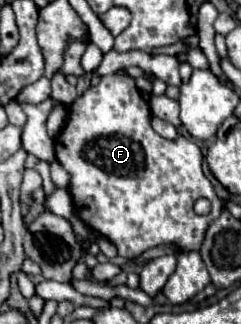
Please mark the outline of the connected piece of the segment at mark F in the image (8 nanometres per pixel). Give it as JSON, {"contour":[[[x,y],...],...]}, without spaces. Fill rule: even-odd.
{"contour":[[[117,70],[111,76],[103,76],[99,84],[91,86],[83,96],[79,96],[69,108],[69,120],[63,132],[55,138],[57,160],[71,174],[71,198],[73,212],[91,230],[107,236],[119,250],[119,256],[133,260],[145,250],[161,244],[177,244],[183,250],[199,250],[207,234],[209,224],[219,218],[223,204],[213,192],[211,182],[201,170],[201,150],[189,136],[177,136],[175,140],[161,138],[151,126],[151,108],[125,70]],[[197,198],[207,198],[211,202],[211,212],[199,216],[193,210]]]}

